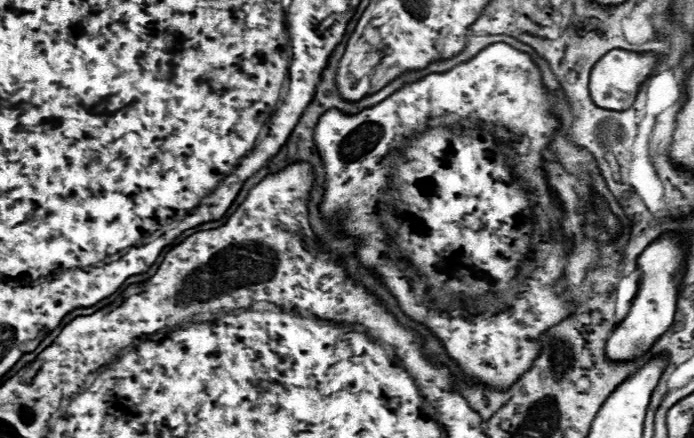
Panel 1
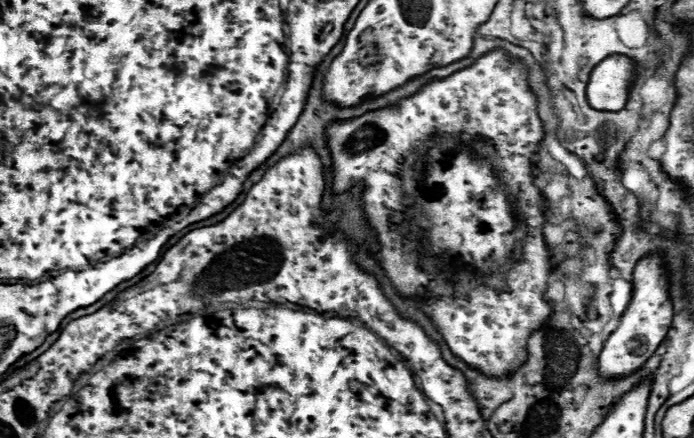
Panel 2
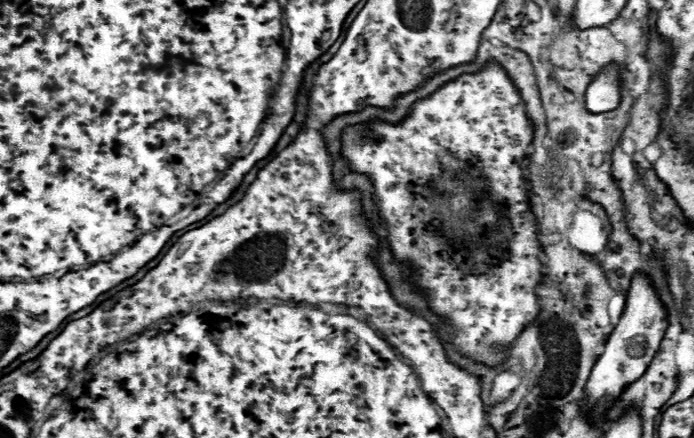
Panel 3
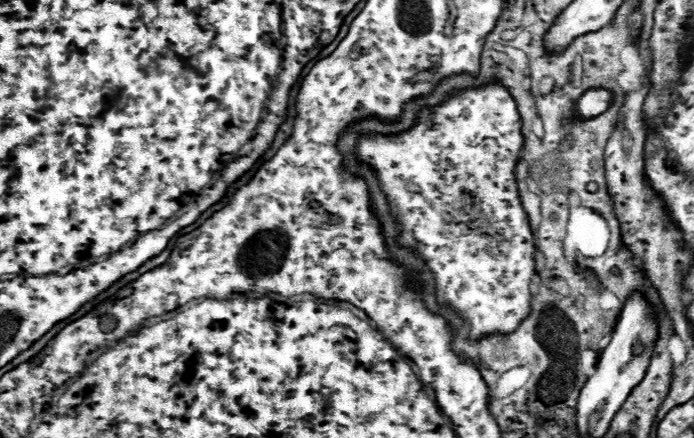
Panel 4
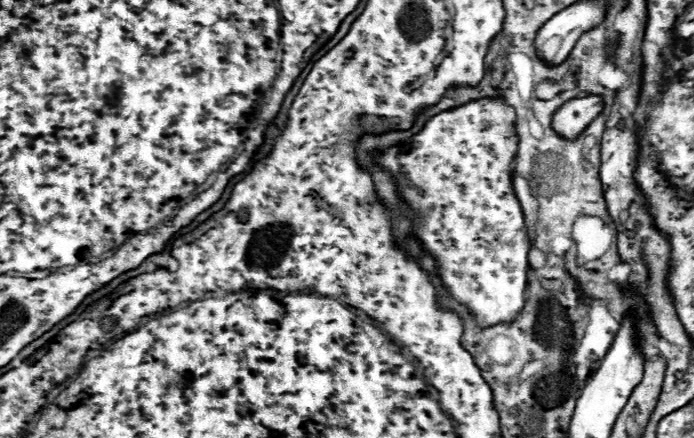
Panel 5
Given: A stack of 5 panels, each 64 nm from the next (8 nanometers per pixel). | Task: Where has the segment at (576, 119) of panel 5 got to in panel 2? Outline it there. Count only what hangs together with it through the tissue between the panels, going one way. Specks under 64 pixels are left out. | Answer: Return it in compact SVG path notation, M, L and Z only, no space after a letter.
M626 56L604 58L590 74L586 88L588 104L596 110L606 112L622 110L628 98L632 74L632 60L628 60Z

